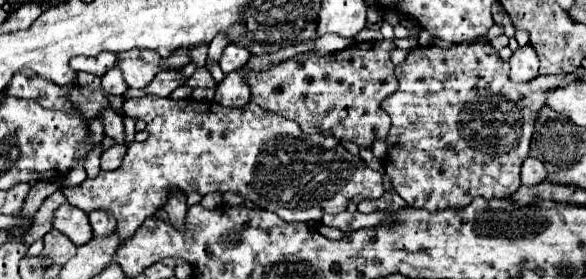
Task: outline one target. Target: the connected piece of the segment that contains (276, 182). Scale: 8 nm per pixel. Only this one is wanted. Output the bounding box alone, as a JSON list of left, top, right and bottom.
[61,95,385,241]

